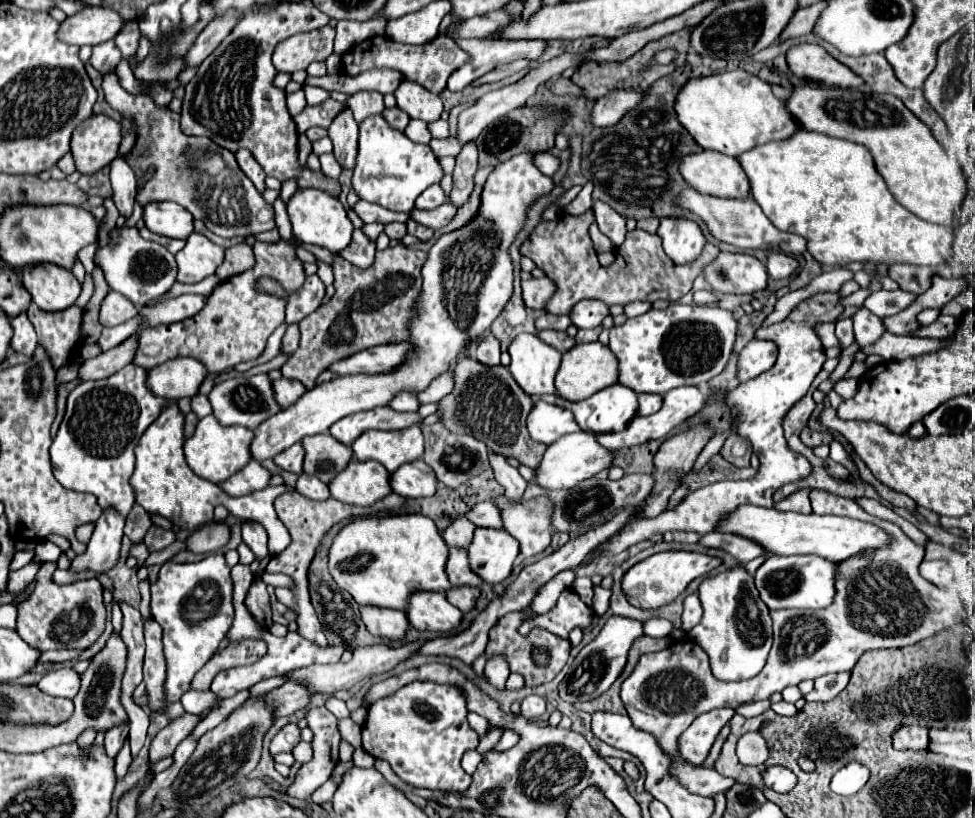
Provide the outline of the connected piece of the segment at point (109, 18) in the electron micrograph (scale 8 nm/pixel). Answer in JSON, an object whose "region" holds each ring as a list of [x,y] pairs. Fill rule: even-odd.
{"region":[[[87,6],[59,24],[57,38],[61,42],[75,46],[83,46],[83,44],[95,46],[99,42],[115,38],[119,26],[123,26],[123,18],[113,10]]]}

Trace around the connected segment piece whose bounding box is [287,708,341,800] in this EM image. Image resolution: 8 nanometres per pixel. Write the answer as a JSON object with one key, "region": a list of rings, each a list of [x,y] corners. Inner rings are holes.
{"region":[[[309,708],[307,724],[313,732],[313,758],[299,768],[287,794],[299,800],[309,800],[311,794],[329,780],[339,760],[339,730],[337,718],[327,708]]]}

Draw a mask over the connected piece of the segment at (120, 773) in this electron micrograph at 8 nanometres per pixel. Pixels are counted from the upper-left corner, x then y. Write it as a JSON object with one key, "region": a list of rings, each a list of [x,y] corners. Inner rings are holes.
{"region":[[[129,738],[125,739],[124,745],[115,760],[115,774],[117,781],[122,780],[132,762]]]}

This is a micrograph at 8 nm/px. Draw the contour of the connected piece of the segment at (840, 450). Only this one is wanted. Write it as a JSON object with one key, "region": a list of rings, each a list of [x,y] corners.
{"region":[[[833,440],[831,444],[829,444],[829,448],[831,448],[831,460],[835,460],[835,462],[839,462],[839,464],[843,464],[843,466],[847,466],[849,468],[849,472],[853,474],[855,472],[855,468],[853,468],[853,464],[849,462],[849,458],[847,458],[847,454],[845,454],[845,448],[837,442],[837,440]]]}

